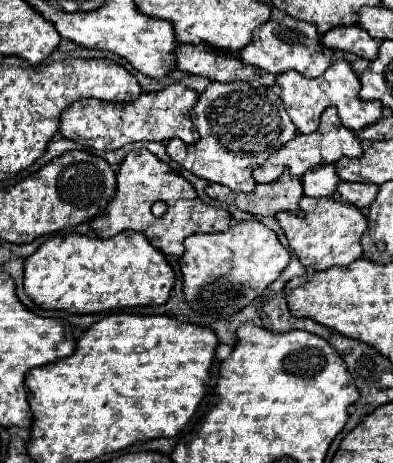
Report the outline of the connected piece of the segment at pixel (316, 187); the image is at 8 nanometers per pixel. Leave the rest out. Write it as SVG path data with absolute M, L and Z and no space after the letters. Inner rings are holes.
M330 164L312 168L302 176L304 194L312 198L330 198L338 182L340 178L336 174L336 166L330 166Z

